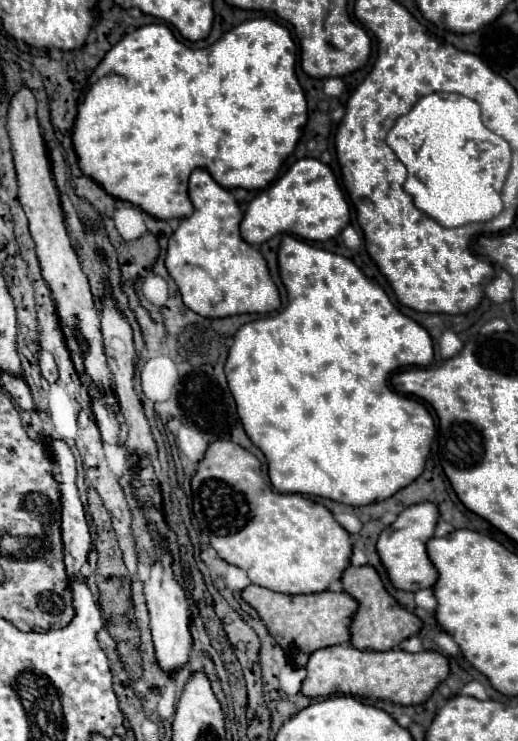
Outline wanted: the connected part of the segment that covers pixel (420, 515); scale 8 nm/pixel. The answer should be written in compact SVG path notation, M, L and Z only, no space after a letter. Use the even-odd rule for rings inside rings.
M430 501L426 503L418 503L418 505L410 505L408 509L404 509L398 519L386 527L380 537L378 537L378 555L388 571L388 577L392 581L392 585L396 589L404 589L404 591L418 591L418 589L426 589L432 587L438 581L438 571L432 565L428 551L426 551L426 543L428 539L434 537L436 531L436 523L438 523L438 507Z

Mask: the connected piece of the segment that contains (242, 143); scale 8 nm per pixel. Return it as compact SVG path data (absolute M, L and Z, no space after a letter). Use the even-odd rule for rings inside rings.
M260 17L252 21L244 21L232 31L228 31L222 39L218 39L214 45L204 47L204 49L192 49L184 43L174 41L174 33L168 25L164 23L150 23L134 33L126 35L118 45L114 45L102 63L96 67L94 75L88 81L88 89L84 97L78 103L78 119L74 123L72 131L72 143L76 149L76 155L80 159L80 169L94 181L98 181L106 193L130 201L132 205L138 205L144 209L148 215L156 219L172 219L172 217L188 217L192 213L192 201L188 197L188 177L196 167L204 167L212 173L212 177L224 187L224 189L262 189L272 183L276 177L282 161L294 151L298 139L300 139L300 129L308 121L308 107L306 107L306 97L300 87L300 81L296 77L296 43L292 39L292 33L288 31L286 25L270 19L270 17Z

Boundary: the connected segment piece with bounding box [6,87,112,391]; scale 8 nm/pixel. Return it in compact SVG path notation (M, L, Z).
M22 87L14 97L10 99L10 109L6 117L6 129L12 141L12 153L14 153L14 165L18 175L18 199L20 205L30 221L30 233L36 243L36 255L42 267L42 277L46 279L52 299L56 303L56 313L60 321L78 337L84 337L88 341L88 353L82 357L86 373L92 377L94 383L98 383L104 391L112 389L112 373L106 363L104 345L102 345L102 333L100 333L100 317L94 307L94 299L90 293L90 285L86 275L80 269L80 261L76 251L72 249L72 239L66 231L62 207L60 207L60 195L58 187L52 177L46 145L38 127L36 119L36 99L30 89Z

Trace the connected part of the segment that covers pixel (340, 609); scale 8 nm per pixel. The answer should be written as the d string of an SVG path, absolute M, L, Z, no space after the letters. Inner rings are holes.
M248 585L242 591L242 597L246 603L250 603L258 611L270 635L278 641L278 645L286 649L290 661L296 667L304 667L308 663L308 657L318 649L350 641L350 623L358 609L358 601L344 591L342 593L322 591L322 593L312 593L312 595L284 595L260 585Z

